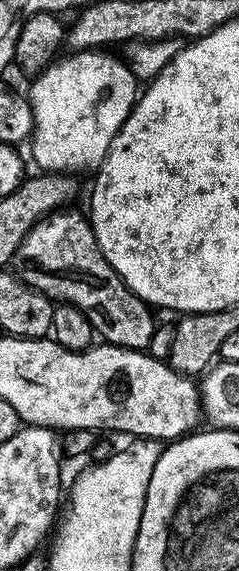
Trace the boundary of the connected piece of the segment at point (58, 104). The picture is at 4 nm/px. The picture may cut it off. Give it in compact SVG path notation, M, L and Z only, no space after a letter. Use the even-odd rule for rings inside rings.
M91 49L74 51L67 59L59 58L50 66L38 72L34 83L28 90L30 108L34 118L32 138L29 140L30 155L34 158L35 168L46 173L79 173L97 168L108 153L118 130L124 125L130 110L134 108L136 96L140 91L139 80L135 79L130 68L121 58L106 55L105 50Z

